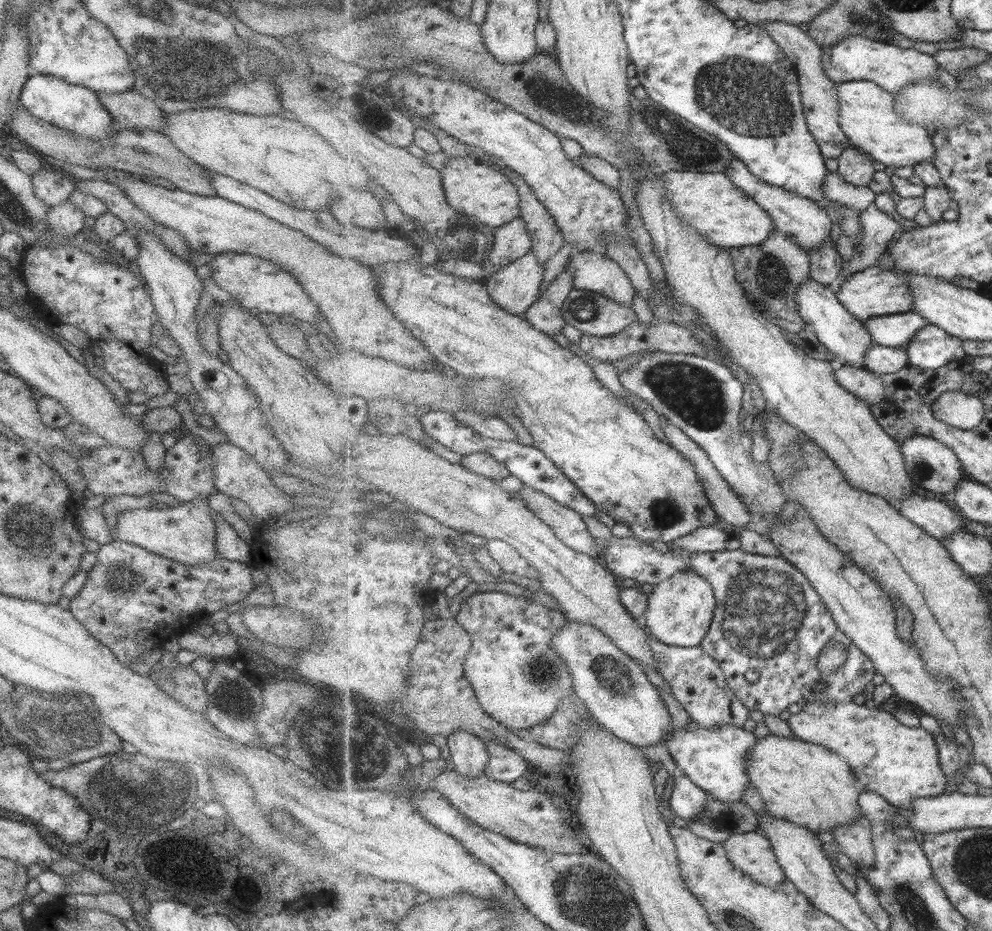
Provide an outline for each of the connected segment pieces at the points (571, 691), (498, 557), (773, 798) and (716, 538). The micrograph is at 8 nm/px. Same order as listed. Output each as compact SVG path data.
M479 591L475 592L462 602L461 610L457 614L456 619L461 623L461 626L471 635L472 645L470 651L467 653L464 662L464 671L466 677L469 679L471 686L475 690L475 695L480 700L481 706L485 709L485 712L492 716L495 720L498 720L501 724L504 724L511 730L519 730L525 728L530 730L532 726L536 724L544 723L548 718L553 716L553 713L557 710L559 703L565 698L575 695L575 687L573 687L573 677L569 672L567 663L552 649L551 641L553 640L555 633L562 629L569 620L563 610L555 611L549 609L549 605L541 605L540 603L533 602L529 597L515 596L499 591Z
M488 540L486 546L490 556L498 564L504 573L525 576L525 578L535 578L540 580L540 572L531 566L531 563L523 558L513 546L501 540Z
M765 735L759 737L755 746L748 752L746 769L750 783L762 795L767 812L774 817L796 822L815 832L819 830L833 832L841 825L848 825L856 821L863 813L858 801L859 795L863 791L849 761L845 760L839 753L824 746L801 740L796 736Z
M717 524L702 526L690 535L679 538L669 544L671 551L687 550L688 552L721 552L727 548L727 540L732 537Z

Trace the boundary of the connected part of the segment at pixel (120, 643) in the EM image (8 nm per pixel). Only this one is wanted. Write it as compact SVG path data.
M119 541L101 545L95 556L96 561L88 571L83 586L74 598L70 598L69 612L95 640L112 652L117 662L127 668L143 652L159 648L167 638L179 636L213 612L243 600L254 588L249 564L221 557L203 564L181 564L139 546Z

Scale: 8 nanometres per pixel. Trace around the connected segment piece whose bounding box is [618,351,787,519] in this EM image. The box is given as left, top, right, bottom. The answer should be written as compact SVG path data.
M655 351L618 375L624 388L646 401L659 417L681 428L689 439L708 452L709 460L743 499L749 512L757 518L779 516L781 504L787 500L769 462L757 465L753 461L754 438L749 428L739 424L744 384L734 377L729 367L706 357Z

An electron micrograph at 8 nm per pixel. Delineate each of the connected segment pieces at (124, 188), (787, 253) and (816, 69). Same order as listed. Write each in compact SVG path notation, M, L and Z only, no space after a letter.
M94 168L105 177L109 184L115 185L128 199L141 211L145 213L153 222L177 231L184 242L188 244L190 250L198 251L199 253L214 254L234 252L237 254L250 254L257 258L262 258L276 266L279 270L290 274L298 281L300 287L307 293L309 300L317 306L317 310L327 318L327 328L325 324L322 327L327 330L330 336L337 344L345 344L345 348L353 348L369 354L373 358L385 358L385 360L393 360L397 364L416 368L417 370L425 370L427 372L443 372L437 364L437 357L423 344L419 337L416 337L396 316L395 313L387 306L386 301L383 302L379 298L379 294L375 292L375 280L373 280L373 272L371 268L359 264L357 260L345 260L345 258L337 258L335 254L331 254L327 247L322 244L303 236L297 230L291 230L288 226L271 220L267 216L253 211L249 208L244 208L239 204L224 200L218 196L199 196L195 193L185 192L179 189L169 190L159 185L151 184L149 178L146 179L135 173L127 171L118 171L114 168Z
M773 229L767 240L729 250L739 284L742 284L749 301L757 306L769 322L789 332L801 332L809 328L799 314L796 301L798 286L807 282L811 274L808 252L796 244L794 238Z
M761 21L758 25L770 33L773 40L776 40L776 43L787 53L787 57L794 62L800 77L804 112L811 134L816 138L824 157L837 160L838 156L851 146L851 142L839 124L838 96L836 96L838 83L827 77L827 73L822 68L825 48L801 30L799 25L779 21Z

